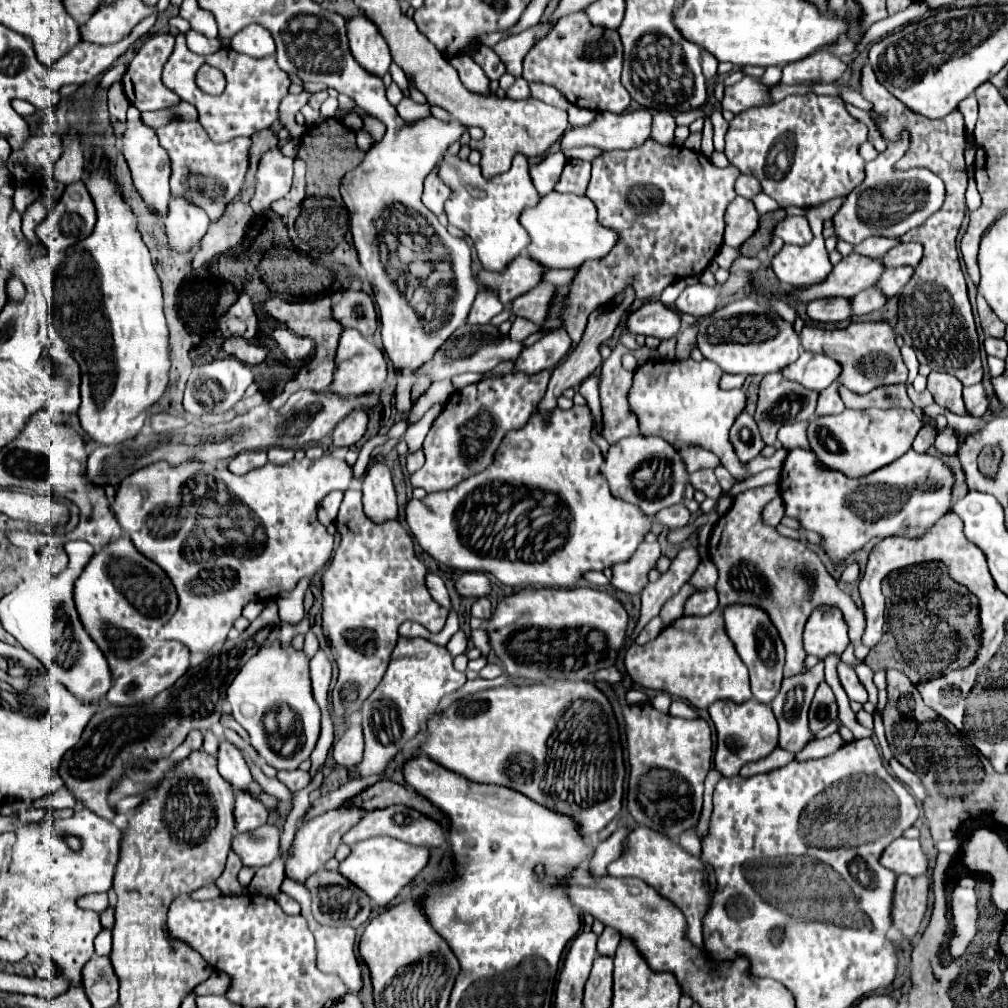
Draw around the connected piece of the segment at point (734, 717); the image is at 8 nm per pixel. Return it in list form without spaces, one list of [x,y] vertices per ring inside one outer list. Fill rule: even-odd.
[[[756,700],[742,702],[742,704],[714,702],[708,708],[708,712],[718,734],[714,764],[716,770],[722,772],[722,776],[736,776],[746,762],[760,760],[778,746],[778,722],[774,718],[770,704],[760,704]]]

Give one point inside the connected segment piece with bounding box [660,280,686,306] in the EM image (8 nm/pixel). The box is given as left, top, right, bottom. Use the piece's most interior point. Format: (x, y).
(671, 293)

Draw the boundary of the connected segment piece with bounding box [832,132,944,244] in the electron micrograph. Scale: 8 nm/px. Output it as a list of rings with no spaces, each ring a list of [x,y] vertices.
[[[904,132],[898,142],[890,142],[886,152],[878,154],[876,160],[866,162],[866,178],[846,198],[840,210],[834,214],[836,236],[844,242],[858,244],[870,236],[900,238],[908,230],[926,222],[928,216],[938,212],[944,202],[942,180],[926,168],[896,170],[894,164],[904,156],[908,148],[908,134]]]

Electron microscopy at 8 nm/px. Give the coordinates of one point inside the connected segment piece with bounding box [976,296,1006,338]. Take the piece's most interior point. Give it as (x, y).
(992, 325)

